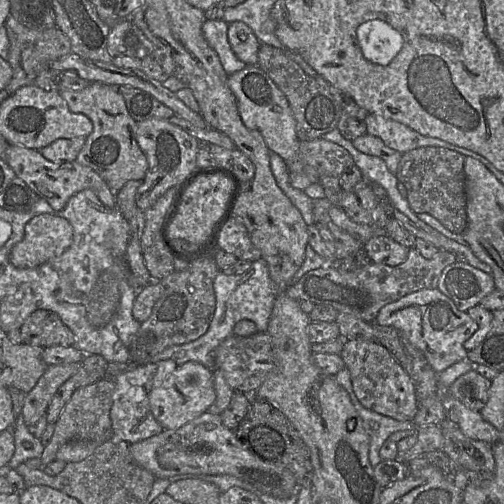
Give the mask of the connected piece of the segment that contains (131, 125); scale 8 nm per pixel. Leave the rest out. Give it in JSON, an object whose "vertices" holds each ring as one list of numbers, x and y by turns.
{"vertices":[[92,82,82,90,64,90,59,94,72,113,84,114,93,124,93,131,86,138,76,161,94,170,115,195,128,181,143,181,148,161,137,143,138,122,129,114,125,100,117,87]]}

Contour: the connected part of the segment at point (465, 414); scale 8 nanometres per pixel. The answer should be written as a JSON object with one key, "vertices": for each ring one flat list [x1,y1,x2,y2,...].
{"vertices":[[449,395,442,402,445,404,447,417,450,409,454,411,457,416,459,428,466,436,474,440,487,442,491,445,498,439,500,431,485,421,479,411,469,409,463,403]]}

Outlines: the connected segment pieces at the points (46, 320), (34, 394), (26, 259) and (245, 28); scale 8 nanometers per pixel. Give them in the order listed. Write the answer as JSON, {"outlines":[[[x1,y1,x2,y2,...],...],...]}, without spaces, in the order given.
{"outlines":[[[39,309,30,314,20,327,23,343,42,348,70,347,74,335,53,311]],[[80,363,48,366,35,387,26,394,23,419,27,426,36,425,41,417,46,416,47,409,59,387,73,376]],[[40,214,25,225,24,237,11,249,9,261,19,269,38,267,60,256,72,239,72,226,64,217]],[[240,21,229,23,228,41,239,60,247,66,258,65,260,42,248,25]]]}

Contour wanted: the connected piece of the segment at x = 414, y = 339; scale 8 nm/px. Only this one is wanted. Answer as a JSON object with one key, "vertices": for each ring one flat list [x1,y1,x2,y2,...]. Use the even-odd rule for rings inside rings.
{"vertices":[[437,288,422,289,383,306,375,322,398,329,424,354,436,373,441,373,449,366,468,358,464,343,478,329,477,322,467,312,458,310,453,301]]}

